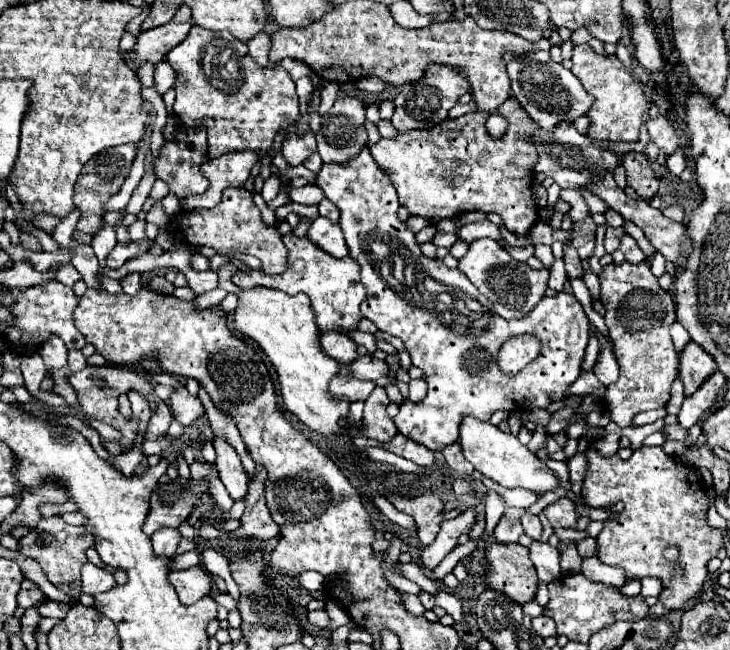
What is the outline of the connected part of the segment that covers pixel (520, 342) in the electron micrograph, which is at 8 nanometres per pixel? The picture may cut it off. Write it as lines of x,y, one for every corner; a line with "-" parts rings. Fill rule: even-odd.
520,335
508,339
498,355
498,365
506,375
516,375
524,369
540,351
538,339
532,335

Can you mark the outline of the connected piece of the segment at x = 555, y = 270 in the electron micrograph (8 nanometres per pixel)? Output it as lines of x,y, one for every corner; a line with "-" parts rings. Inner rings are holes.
556,259
552,269
550,269
550,281
548,281
548,287
554,289
554,291
562,291
562,285
564,281
568,279
566,271
564,271
564,261
562,259

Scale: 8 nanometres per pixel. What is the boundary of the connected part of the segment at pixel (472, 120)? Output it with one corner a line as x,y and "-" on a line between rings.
514,97
505,101
498,113
508,121
506,133
500,139
494,139
486,131
490,113
472,111
464,115
464,131
436,125
434,129
400,133
396,139
380,139
380,143
368,145
368,149
390,177
398,191
400,205
406,207
410,215
422,215
430,223
438,223
440,219
466,211
496,213
510,233
526,237
538,221
538,207
530,191
534,165
538,163
534,145
538,125

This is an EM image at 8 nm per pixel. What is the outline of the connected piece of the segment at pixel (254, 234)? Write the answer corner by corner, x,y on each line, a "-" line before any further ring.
230,187
222,193
222,201
212,209
198,209
186,211
172,217
172,231
174,235
190,245
190,247
212,247
218,255
230,253
246,253
254,255
262,261
262,271
268,275
278,275
286,271
286,247
282,243
282,235
276,227
268,227
258,207
252,203
252,195
244,187

